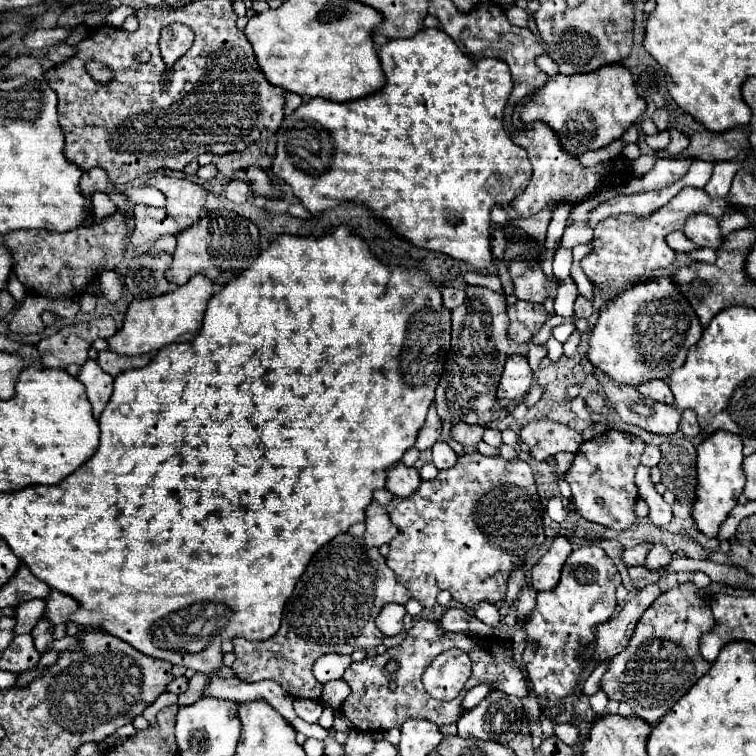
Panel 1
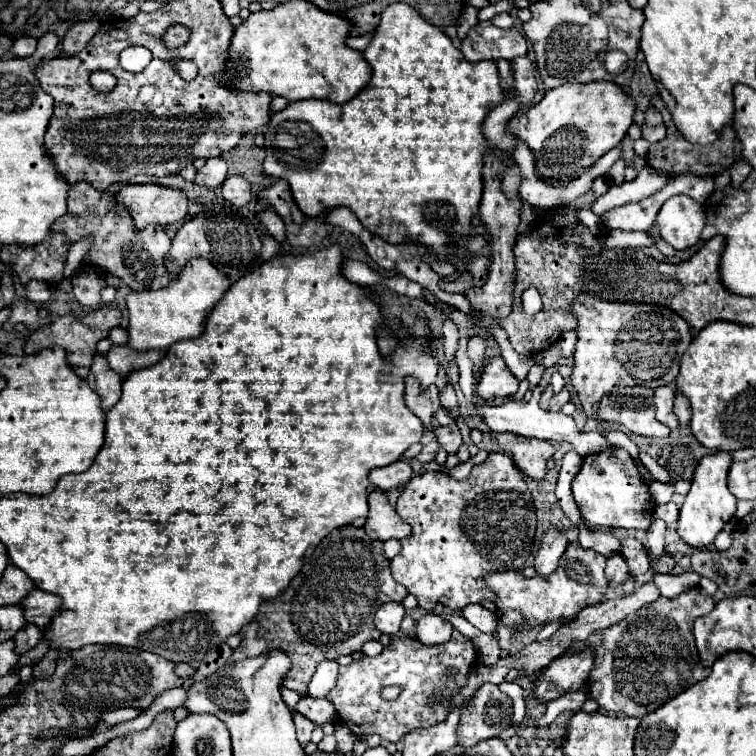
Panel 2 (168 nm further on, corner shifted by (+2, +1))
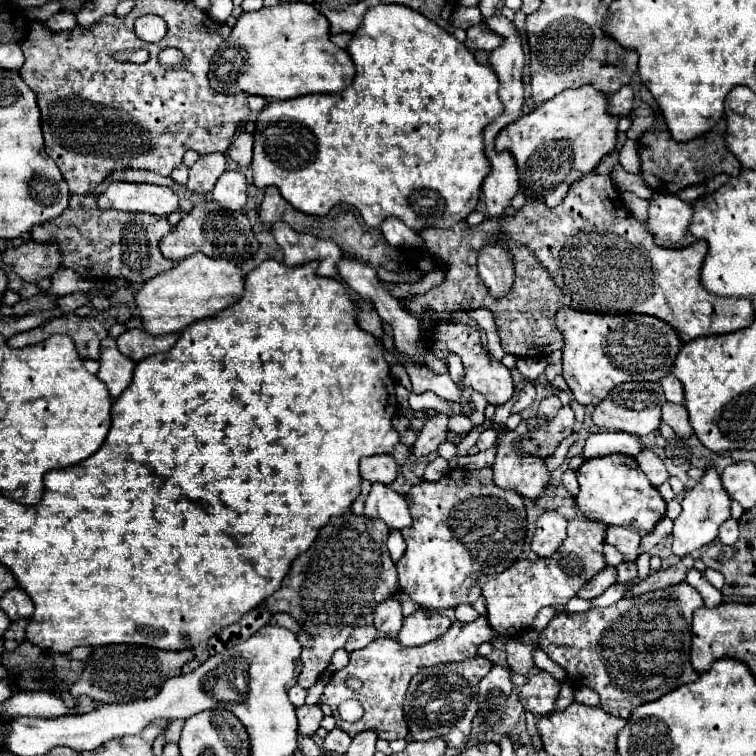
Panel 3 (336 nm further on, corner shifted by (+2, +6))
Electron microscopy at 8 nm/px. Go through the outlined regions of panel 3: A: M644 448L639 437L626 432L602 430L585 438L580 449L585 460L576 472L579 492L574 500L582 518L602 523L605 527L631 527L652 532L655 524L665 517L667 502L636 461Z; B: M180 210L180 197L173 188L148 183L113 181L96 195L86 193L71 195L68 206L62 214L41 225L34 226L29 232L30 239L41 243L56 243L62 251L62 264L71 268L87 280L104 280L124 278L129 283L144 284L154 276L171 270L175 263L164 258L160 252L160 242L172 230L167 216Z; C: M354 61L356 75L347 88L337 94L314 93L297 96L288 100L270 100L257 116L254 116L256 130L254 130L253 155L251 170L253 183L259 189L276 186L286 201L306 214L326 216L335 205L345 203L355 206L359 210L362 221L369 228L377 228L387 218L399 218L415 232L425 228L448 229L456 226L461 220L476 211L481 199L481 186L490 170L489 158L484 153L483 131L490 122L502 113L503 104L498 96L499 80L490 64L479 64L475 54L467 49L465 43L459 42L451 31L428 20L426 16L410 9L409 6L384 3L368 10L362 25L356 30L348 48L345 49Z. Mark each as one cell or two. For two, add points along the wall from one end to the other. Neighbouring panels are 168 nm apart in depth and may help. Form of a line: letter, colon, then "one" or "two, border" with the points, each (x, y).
A: two, border (635, 457), (621, 452), (608, 452), (585, 459)
B: two, border (97, 196), (97, 204), (102, 209), (113, 208), (125, 211), (140, 211), (166, 218)
C: one

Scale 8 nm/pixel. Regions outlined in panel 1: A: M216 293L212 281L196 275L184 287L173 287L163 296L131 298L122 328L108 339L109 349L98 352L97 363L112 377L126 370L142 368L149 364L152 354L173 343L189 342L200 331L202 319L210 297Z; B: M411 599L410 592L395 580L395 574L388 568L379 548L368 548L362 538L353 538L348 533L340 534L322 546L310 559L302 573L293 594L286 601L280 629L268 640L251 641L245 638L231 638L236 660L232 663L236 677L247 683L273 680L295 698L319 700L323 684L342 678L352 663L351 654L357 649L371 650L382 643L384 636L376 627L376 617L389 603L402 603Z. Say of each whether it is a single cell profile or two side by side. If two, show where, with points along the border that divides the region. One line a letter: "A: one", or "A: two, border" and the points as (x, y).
A: two, border (108, 349), (125, 355), (151, 354)
B: two, border (349, 655), (339, 653), (336, 650), (323, 654), (313, 664), (313, 676), (322, 685)

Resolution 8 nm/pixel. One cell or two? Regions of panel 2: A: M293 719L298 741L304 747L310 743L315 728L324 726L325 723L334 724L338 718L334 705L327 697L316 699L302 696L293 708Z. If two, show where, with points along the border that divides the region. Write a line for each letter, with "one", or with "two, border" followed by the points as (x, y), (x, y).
A: two, border (293, 712), (300, 713), (318, 726)

